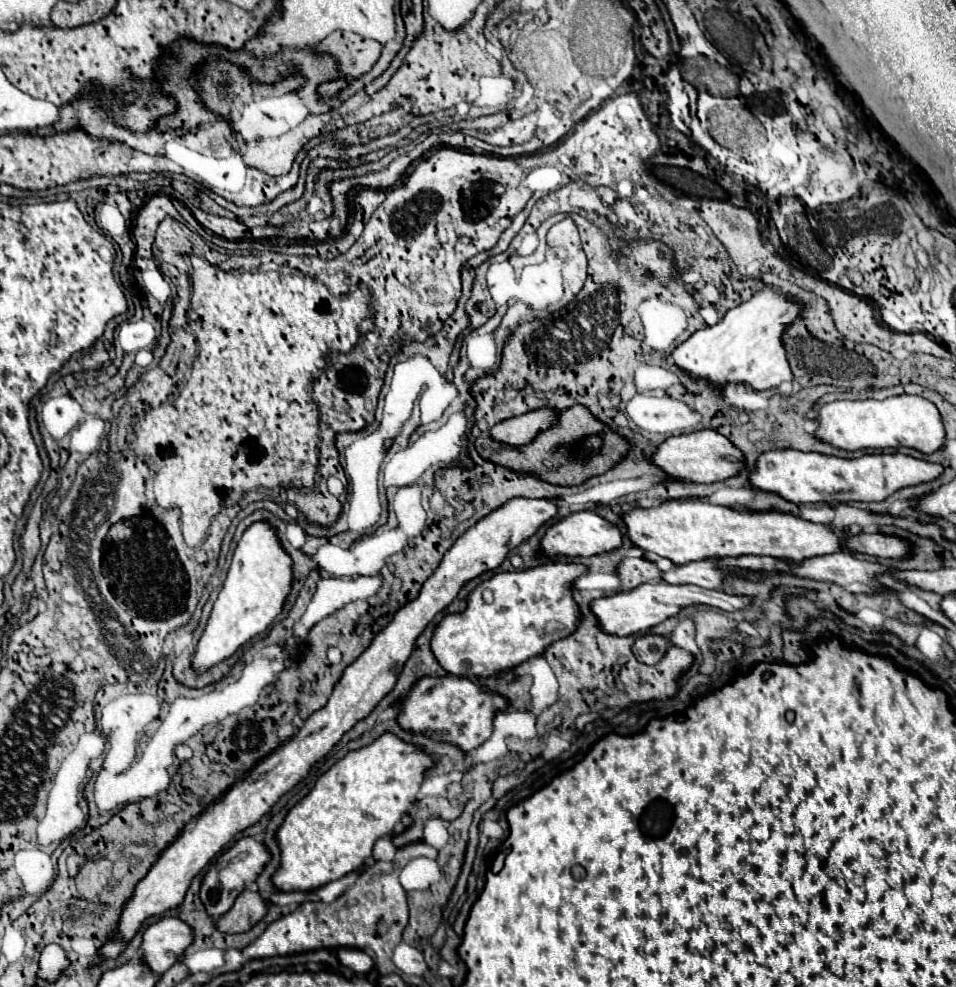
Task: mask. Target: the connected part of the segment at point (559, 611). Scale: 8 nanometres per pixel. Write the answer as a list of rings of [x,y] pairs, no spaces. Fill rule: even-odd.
[[[549,561],[525,571],[507,571],[507,573],[495,573],[491,579],[483,581],[473,593],[471,601],[467,603],[467,609],[459,615],[447,615],[433,633],[433,653],[443,669],[447,669],[451,675],[467,675],[467,677],[489,677],[495,671],[517,667],[531,657],[541,655],[551,643],[569,637],[577,629],[579,621],[579,607],[573,599],[573,583],[581,575],[585,575],[589,569],[581,563],[563,563],[563,561]],[[483,591],[493,591],[493,601],[487,603],[483,599]]]

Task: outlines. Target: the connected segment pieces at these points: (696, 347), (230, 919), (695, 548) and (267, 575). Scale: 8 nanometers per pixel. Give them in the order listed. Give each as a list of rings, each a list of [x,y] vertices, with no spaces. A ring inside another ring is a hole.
[[[763,287],[749,301],[729,309],[719,323],[695,331],[671,353],[671,359],[693,379],[705,379],[713,387],[741,383],[755,391],[777,389],[783,381],[793,381],[781,343],[781,331],[793,321],[797,311],[801,311],[801,303],[773,291],[773,287]]]
[[[243,891],[235,905],[217,921],[217,929],[225,933],[245,933],[255,923],[259,923],[265,917],[265,899],[261,893],[255,891]]]
[[[665,501],[651,509],[633,509],[623,515],[629,539],[645,549],[655,551],[661,557],[669,557],[673,563],[683,565],[701,561],[707,557],[739,557],[739,555],[769,555],[777,559],[807,559],[819,557],[841,549],[839,535],[827,525],[809,523],[785,513],[741,513],[731,507],[701,503],[701,501]]]
[[[253,523],[241,537],[233,561],[223,583],[223,589],[217,595],[207,627],[197,643],[191,669],[195,673],[205,673],[211,667],[229,659],[239,647],[255,639],[275,621],[283,609],[283,601],[291,589],[291,557],[283,551],[275,529],[269,523]]]

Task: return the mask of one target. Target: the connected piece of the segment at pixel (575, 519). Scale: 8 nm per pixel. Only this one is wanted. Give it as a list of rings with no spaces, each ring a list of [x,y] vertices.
[[[577,511],[577,513],[569,515],[569,517],[561,519],[553,527],[549,527],[549,531],[545,533],[545,537],[541,541],[541,549],[543,549],[543,553],[547,557],[553,557],[553,555],[589,557],[589,555],[609,553],[613,549],[619,549],[621,541],[623,541],[623,535],[621,535],[617,525],[609,523],[601,515],[597,515],[595,511]]]

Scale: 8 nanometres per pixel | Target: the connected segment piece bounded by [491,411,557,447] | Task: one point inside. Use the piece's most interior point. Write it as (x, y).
(519, 429)

